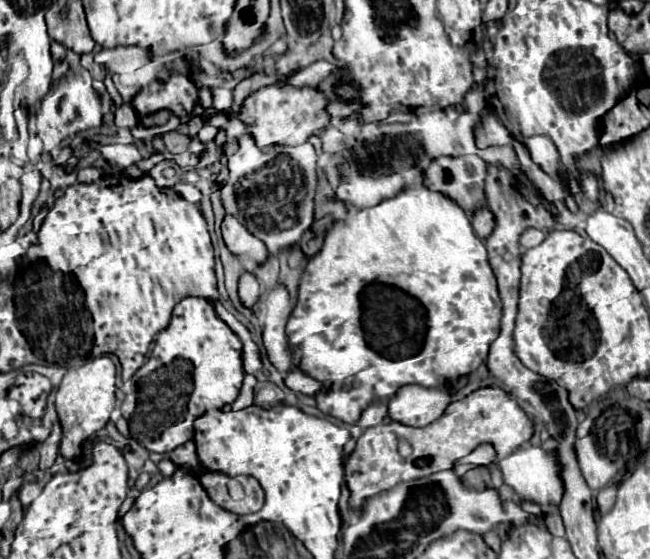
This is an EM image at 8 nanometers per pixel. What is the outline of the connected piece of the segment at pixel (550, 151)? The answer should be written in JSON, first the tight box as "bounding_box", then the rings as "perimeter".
{"bounding_box":[523,136,559,178],"perimeter":[[[531,136],[531,138],[523,140],[523,144],[529,148],[531,160],[535,164],[539,164],[545,174],[549,174],[551,178],[559,178],[559,174],[557,174],[557,170],[559,170],[559,152],[557,152],[555,144],[551,142],[551,138]]]}

